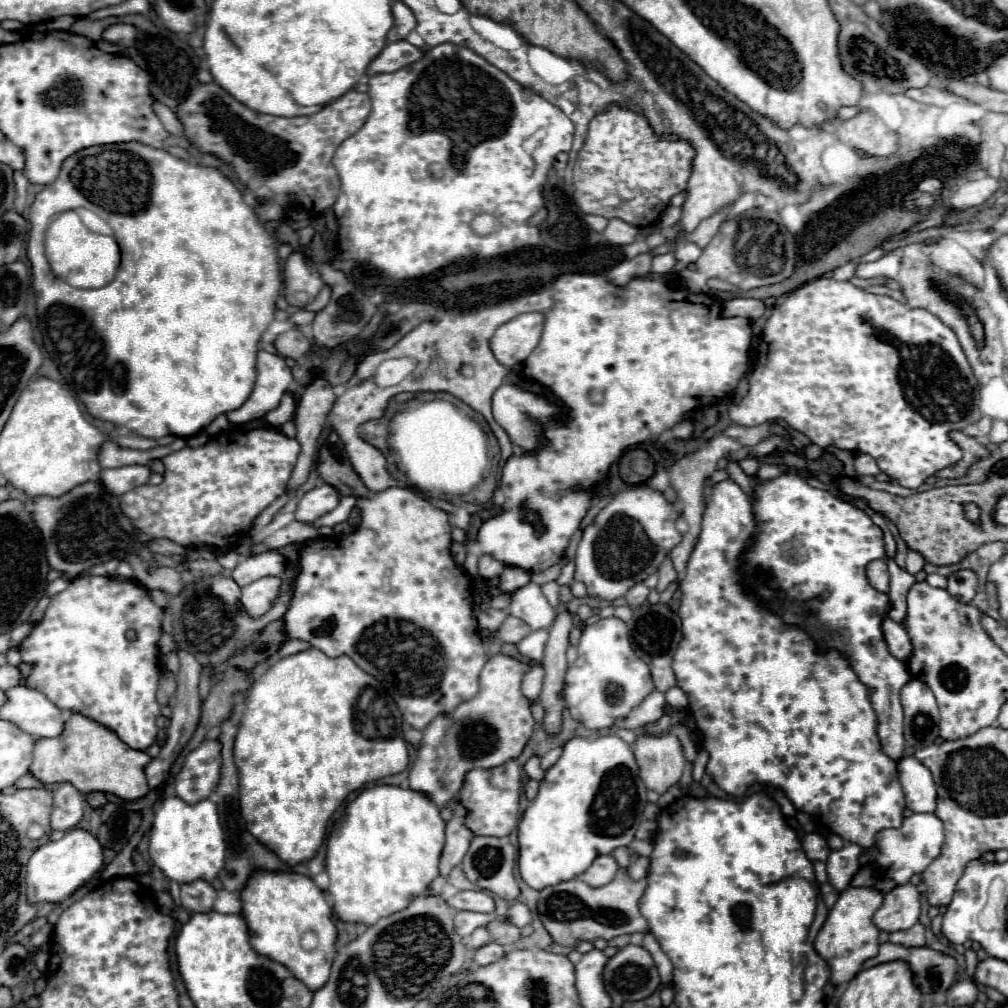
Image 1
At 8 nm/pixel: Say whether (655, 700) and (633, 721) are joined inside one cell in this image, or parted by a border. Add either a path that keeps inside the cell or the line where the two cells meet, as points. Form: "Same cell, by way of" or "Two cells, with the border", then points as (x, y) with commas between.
Same cell, by way of (647, 714)

